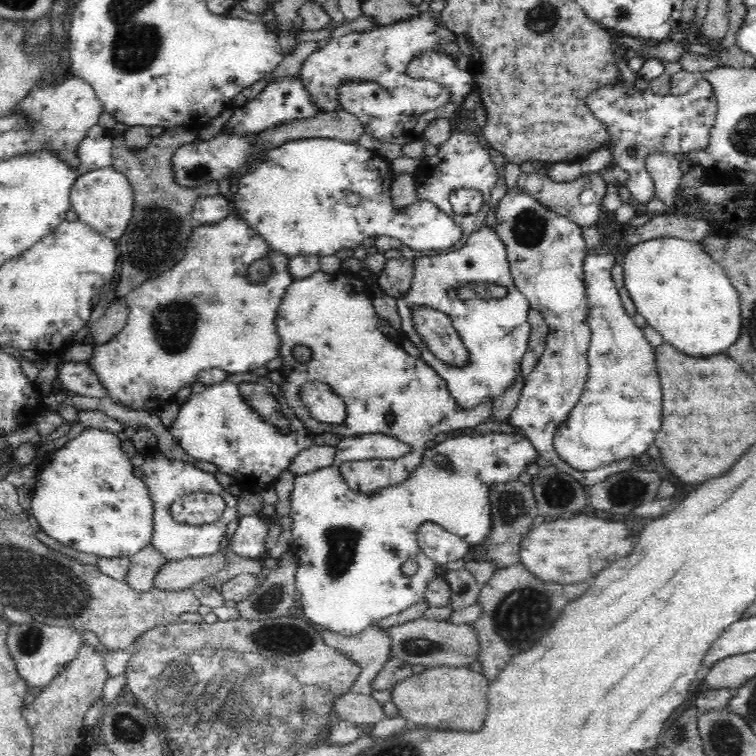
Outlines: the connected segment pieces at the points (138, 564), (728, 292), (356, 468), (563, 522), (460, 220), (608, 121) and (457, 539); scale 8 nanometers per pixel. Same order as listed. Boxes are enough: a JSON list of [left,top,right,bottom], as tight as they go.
[[125,544,166,593],[621,238,742,357],[276,271,493,494],[520,514,637,585],[415,132,498,250],[588,76,717,208],[417,521,471,564]]

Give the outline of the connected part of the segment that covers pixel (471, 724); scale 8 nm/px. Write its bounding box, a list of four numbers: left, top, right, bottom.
[391,667,488,732]

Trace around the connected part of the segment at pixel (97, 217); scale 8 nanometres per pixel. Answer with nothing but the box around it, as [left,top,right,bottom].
[70,166,134,238]

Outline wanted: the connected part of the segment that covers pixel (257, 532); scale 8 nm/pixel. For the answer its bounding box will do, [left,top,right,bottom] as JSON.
[227,515,269,560]

